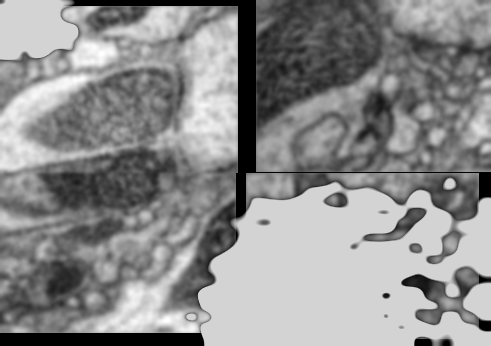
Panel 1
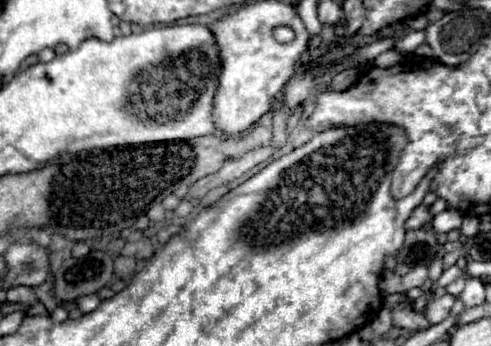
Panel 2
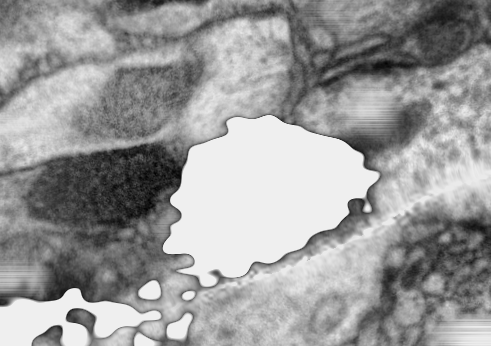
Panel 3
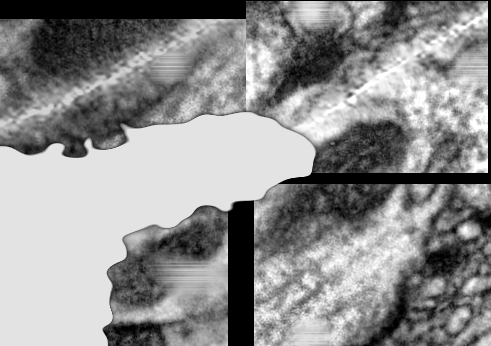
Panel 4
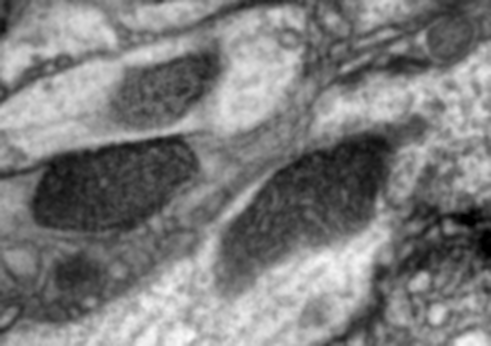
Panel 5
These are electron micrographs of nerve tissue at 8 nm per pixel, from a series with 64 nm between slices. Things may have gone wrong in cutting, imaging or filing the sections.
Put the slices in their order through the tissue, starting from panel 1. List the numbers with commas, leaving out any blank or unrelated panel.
1, 3, 5, 2, 4

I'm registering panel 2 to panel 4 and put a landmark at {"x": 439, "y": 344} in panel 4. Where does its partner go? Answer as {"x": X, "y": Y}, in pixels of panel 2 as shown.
{"x": 421, "y": 333}

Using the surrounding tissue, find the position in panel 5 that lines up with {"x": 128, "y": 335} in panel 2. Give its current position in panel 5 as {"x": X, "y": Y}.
{"x": 124, "y": 333}

